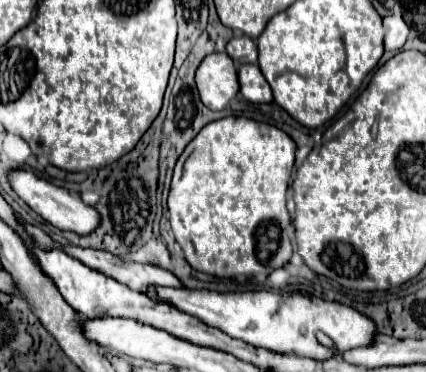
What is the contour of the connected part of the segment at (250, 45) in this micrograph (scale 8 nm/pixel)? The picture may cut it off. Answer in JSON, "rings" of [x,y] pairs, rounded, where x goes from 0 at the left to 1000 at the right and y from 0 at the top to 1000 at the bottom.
{"rings":[[[549,97],[531,124],[531,145],[549,161],[554,177],[596,172],[601,156],[606,156],[601,113],[592,102],[582,102],[582,97]]]}

